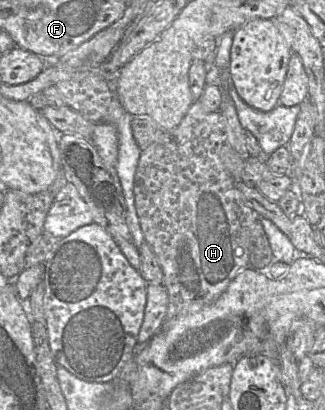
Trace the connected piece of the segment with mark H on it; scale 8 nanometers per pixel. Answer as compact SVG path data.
M194 101L180 124L171 131L165 131L150 146L142 151L134 178L135 206L145 241L154 251L163 272L163 285L168 293L166 321L190 311L198 311L214 303L224 294L230 283L240 272L249 268L250 242L253 224L259 219L243 194L236 188L235 181L224 165L224 155L230 153L231 145L226 131L226 119L220 111L205 111L200 101Z

